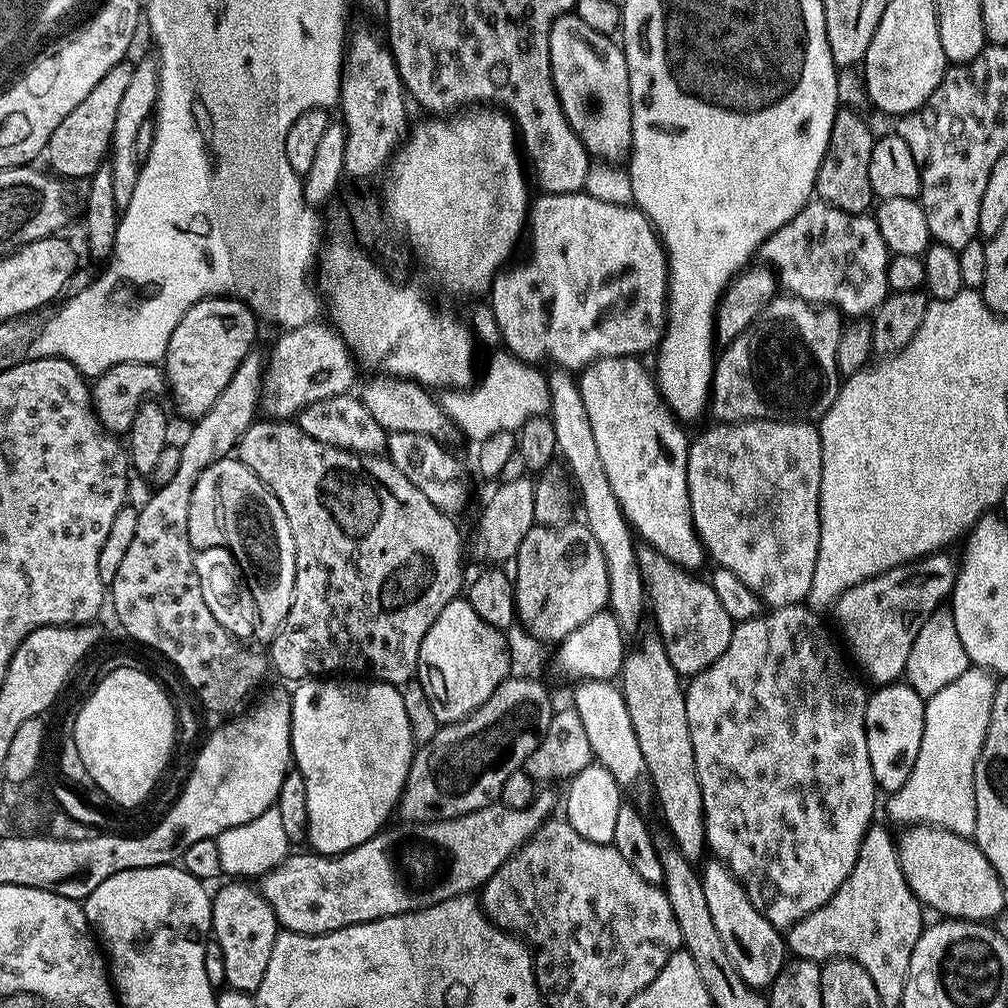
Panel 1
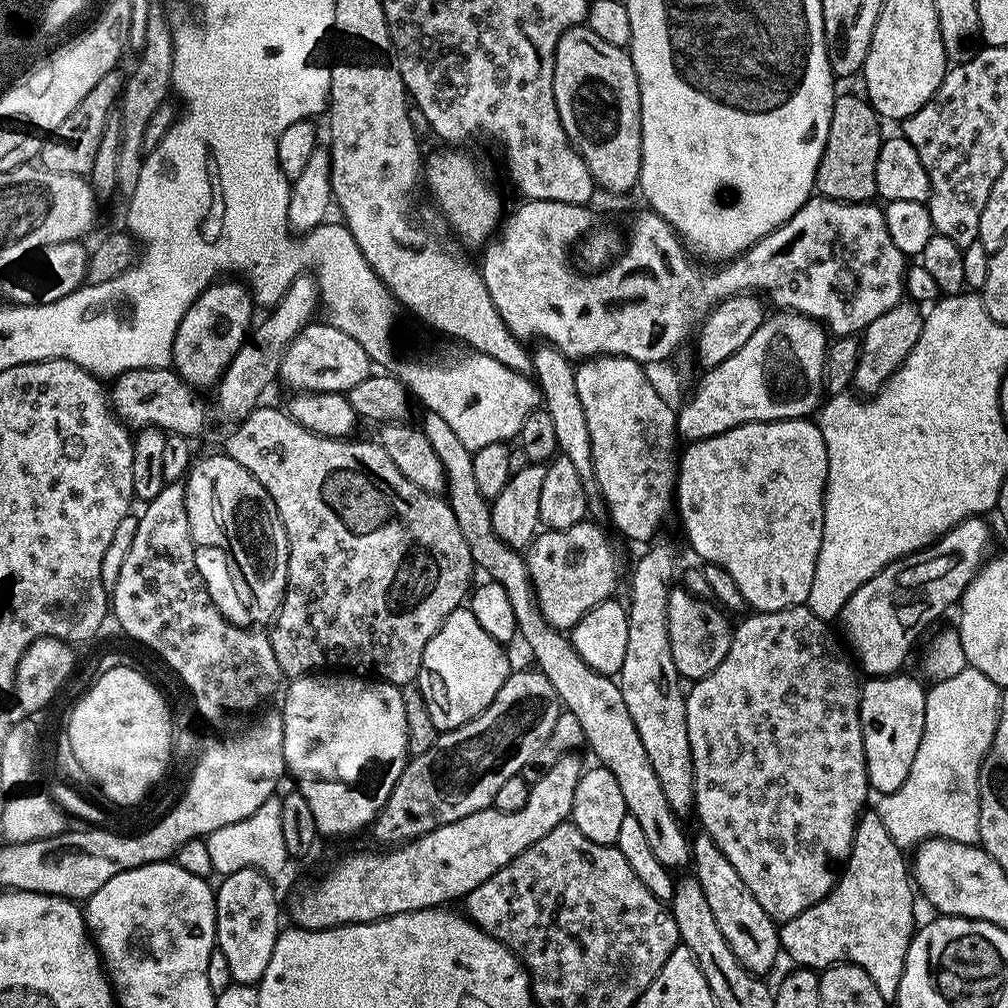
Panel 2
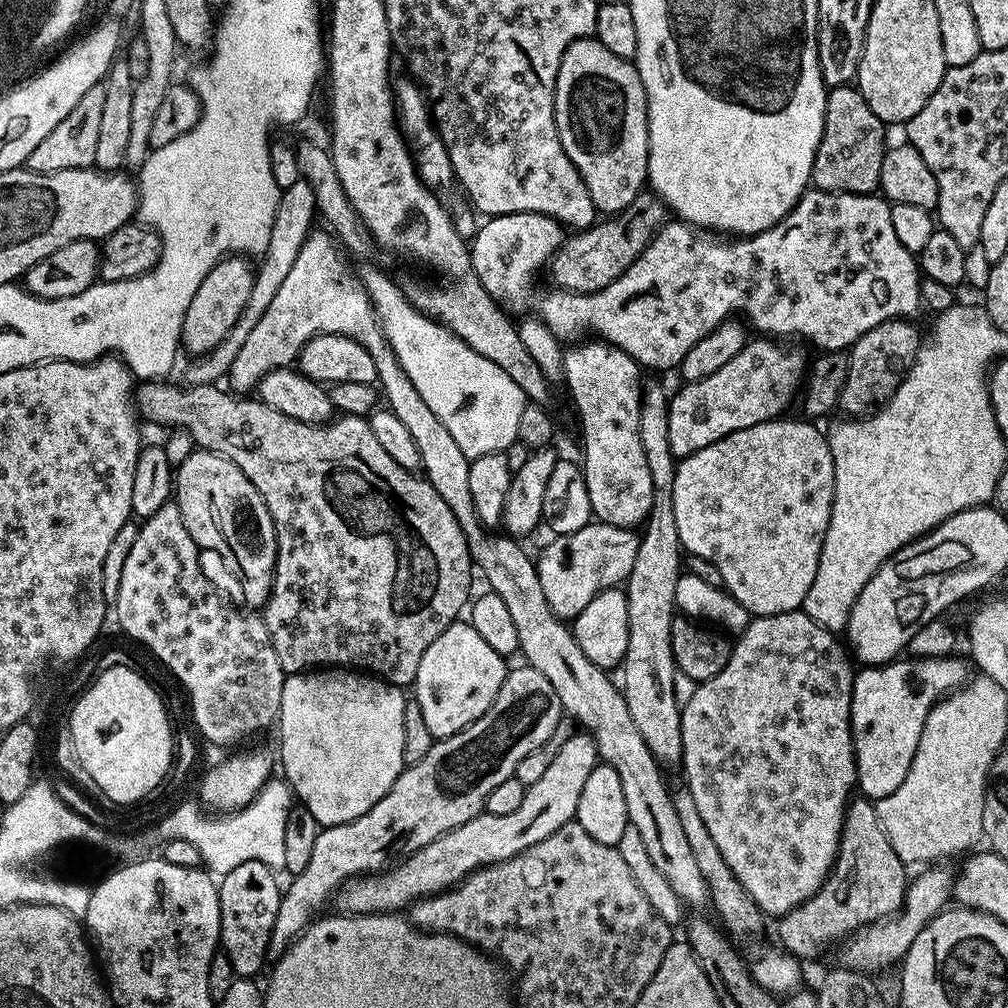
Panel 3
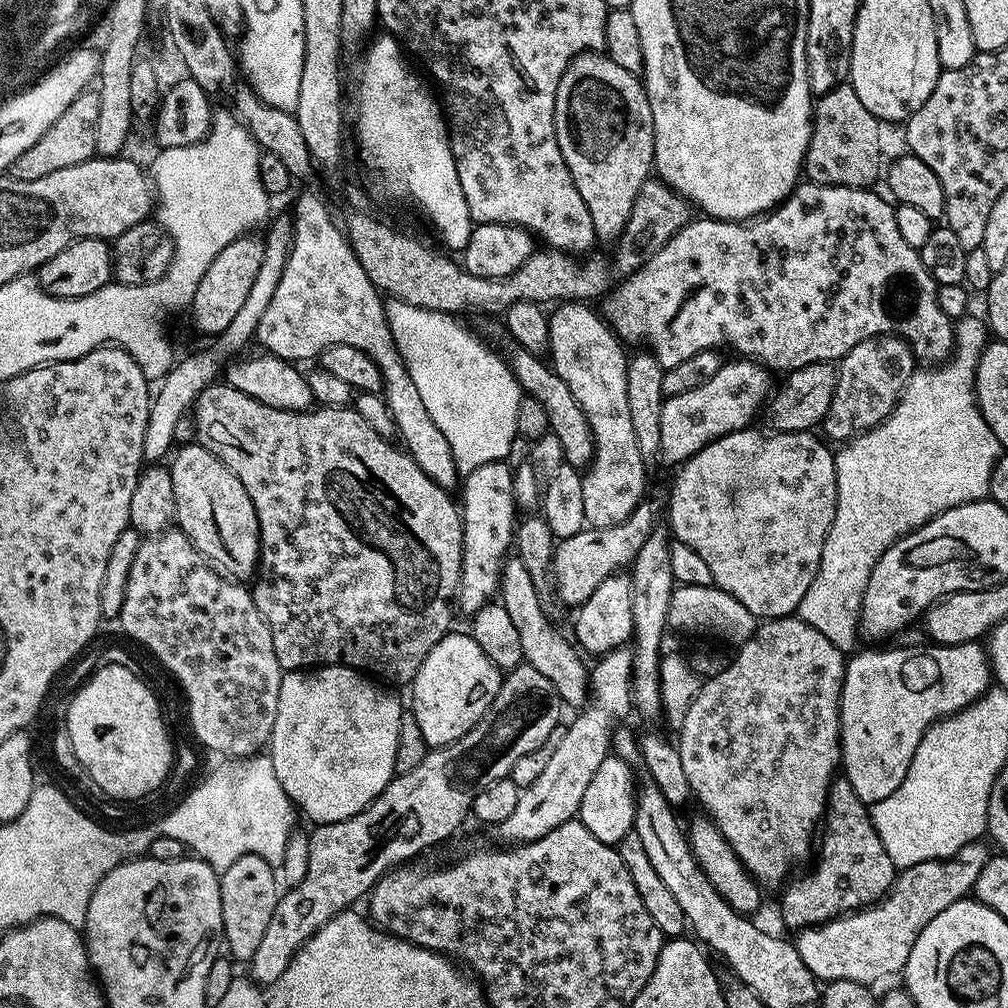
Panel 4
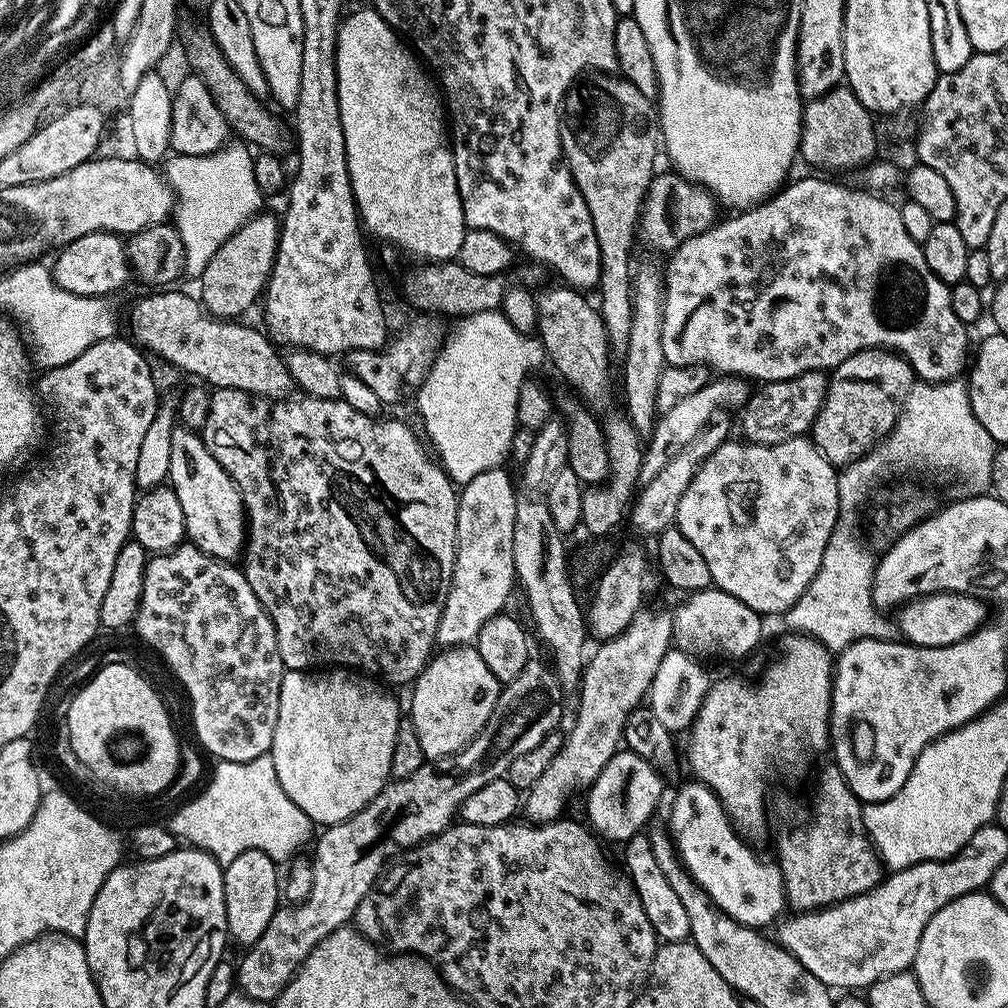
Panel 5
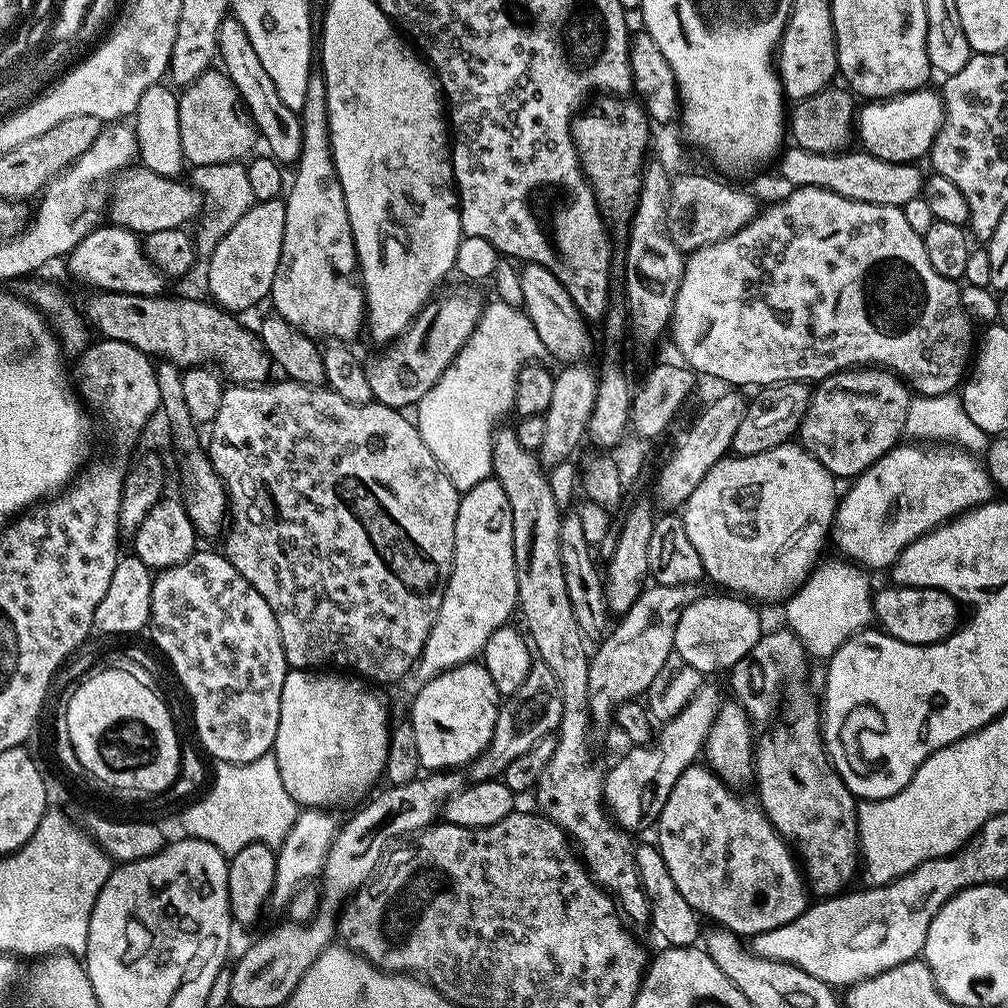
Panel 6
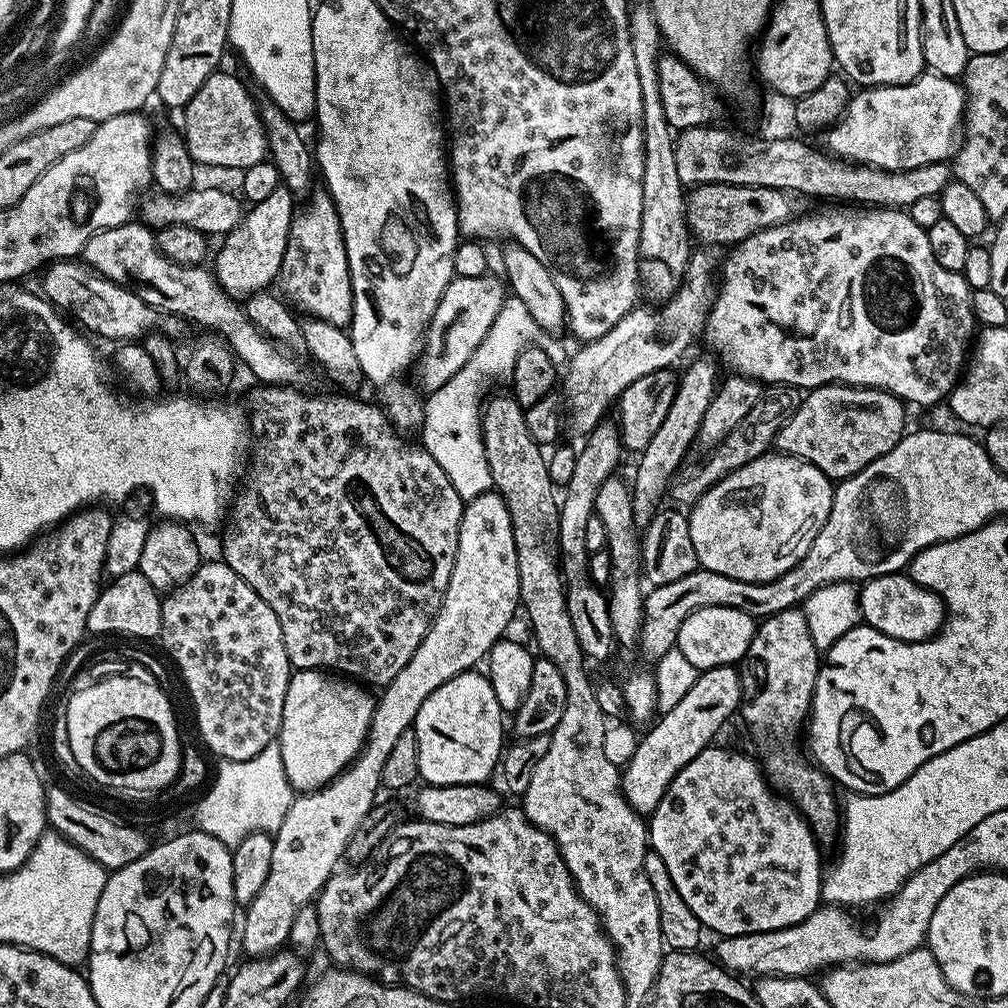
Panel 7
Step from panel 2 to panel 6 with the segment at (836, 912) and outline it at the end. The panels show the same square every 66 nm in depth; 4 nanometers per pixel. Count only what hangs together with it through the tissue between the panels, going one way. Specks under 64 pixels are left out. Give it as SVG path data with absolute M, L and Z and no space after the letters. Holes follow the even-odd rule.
M787 626L779 627L780 628L774 629L773 632L770 632L770 630L765 631L760 637L759 642L757 642L757 645L730 669L730 676L732 676L732 692L736 695L733 696L735 703L744 707L745 714L747 714L748 719L752 721L755 731L758 733L754 740L754 785L756 784L756 792L760 795L760 797L758 797L758 803L760 807L763 808L764 813L768 815L768 820L778 830L778 834L789 841L791 847L798 853L798 860L802 865L804 878L809 889L811 889L817 897L827 898L843 893L845 889L851 885L848 883L850 883L855 876L858 876L858 869L862 864L860 858L860 841L856 834L856 806L858 800L857 797L852 795L852 791L842 782L842 778L837 774L836 768L832 765L832 759L828 757L828 752L824 749L822 743L822 710L818 705L817 699L815 702L811 692L808 690L807 686L803 684L803 680L808 676L808 663L810 663L808 649L805 648L804 643L802 643Z

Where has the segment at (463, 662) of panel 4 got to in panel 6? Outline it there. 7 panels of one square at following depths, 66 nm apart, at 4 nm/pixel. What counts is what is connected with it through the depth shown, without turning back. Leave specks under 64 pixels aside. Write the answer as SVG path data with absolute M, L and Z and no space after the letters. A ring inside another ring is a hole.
M483 663L459 664L445 672L439 672L426 686L411 697L412 717L410 723L418 745L418 758L424 770L460 770L480 759L488 750L488 744L496 734L502 697L494 678L484 669Z

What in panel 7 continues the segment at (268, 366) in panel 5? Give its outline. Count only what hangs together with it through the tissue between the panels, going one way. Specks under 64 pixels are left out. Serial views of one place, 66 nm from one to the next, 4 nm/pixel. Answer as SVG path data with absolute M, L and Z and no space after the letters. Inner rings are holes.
M79 259L54 260L43 269L42 275L39 291L44 299L93 337L105 336L115 342L136 342L157 327L158 313L155 308L142 302L142 298L130 290L118 286L118 282L110 282L110 278L98 274Z

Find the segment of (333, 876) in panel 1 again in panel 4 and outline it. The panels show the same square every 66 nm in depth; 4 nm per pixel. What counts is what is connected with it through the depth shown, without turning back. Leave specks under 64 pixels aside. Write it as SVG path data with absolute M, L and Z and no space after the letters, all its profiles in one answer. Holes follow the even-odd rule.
M625 646L615 648L603 653L600 660L590 668L590 699L584 707L579 709L576 721L568 724L566 735L558 745L558 750L547 766L542 769L542 775L530 786L526 786L520 793L517 808L510 818L496 826L496 832L506 844L528 843L544 837L550 830L556 829L562 822L573 819L582 806L582 794L586 794L586 786L590 786L590 781L598 771L598 766L612 752L612 733L621 727L623 718L627 712L633 711L632 707L632 649Z

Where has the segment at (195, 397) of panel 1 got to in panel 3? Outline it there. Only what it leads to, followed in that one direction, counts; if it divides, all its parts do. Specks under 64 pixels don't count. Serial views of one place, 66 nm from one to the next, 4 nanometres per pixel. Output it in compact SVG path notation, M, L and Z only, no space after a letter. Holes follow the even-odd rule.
M243 255L226 256L217 262L210 274L206 274L206 278L202 278L202 286L198 286L198 291L194 293L180 331L183 351L188 351L189 357L214 350L214 346L230 334L234 322L238 322L238 314L242 314L242 306L246 306L246 298L250 298L252 289L254 268L247 263L251 264Z

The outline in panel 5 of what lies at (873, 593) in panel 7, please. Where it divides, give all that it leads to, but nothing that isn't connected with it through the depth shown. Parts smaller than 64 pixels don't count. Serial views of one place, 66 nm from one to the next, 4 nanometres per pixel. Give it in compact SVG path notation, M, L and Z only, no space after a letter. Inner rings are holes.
M936 592L901 605L896 612L896 625L907 643L923 648L941 648L964 641L983 627L989 619L987 608L985 601L964 592Z

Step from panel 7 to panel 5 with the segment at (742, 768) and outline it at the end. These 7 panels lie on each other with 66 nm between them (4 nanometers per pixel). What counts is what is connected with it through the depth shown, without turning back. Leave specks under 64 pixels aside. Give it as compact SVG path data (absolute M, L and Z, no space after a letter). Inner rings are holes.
M691 783L684 784L677 790L666 821L668 835L672 837L672 845L676 848L676 854L683 862L684 869L690 874L693 882L712 899L714 906L718 906L718 910L722 910L734 922L757 930L767 929L767 924L775 925L786 912L784 875L779 863L775 859L767 860L766 857L759 856L752 849L755 847L737 834L722 802L718 802L718 798L705 784Z

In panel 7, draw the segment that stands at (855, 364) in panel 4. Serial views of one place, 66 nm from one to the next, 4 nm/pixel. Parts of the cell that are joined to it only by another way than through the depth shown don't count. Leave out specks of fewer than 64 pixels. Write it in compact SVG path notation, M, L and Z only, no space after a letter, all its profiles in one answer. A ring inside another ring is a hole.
M823 384L811 389L805 396L808 397L797 403L788 421L778 430L774 448L779 455L793 456L810 462L810 466L818 466L818 470L822 470L822 474L826 474L833 482L858 474L858 470L870 466L874 458L882 458L882 454L894 450L894 446L898 446L906 434L904 401L894 394L883 392L881 388L863 388L857 384Z

